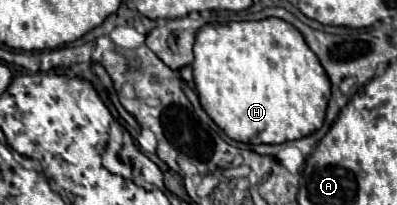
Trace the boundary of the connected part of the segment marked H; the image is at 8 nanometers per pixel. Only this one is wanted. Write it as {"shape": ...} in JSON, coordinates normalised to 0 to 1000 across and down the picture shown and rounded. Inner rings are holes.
{"shape":[[[678,83],[662,102],[519,117],[496,161],[486,220],[486,395],[516,551],[582,668],[607,698],[718,698],[773,668],[809,629],[824,493],[834,473],[834,405],[814,346],[798,268],[773,229],[763,171],[733,112]]]}

